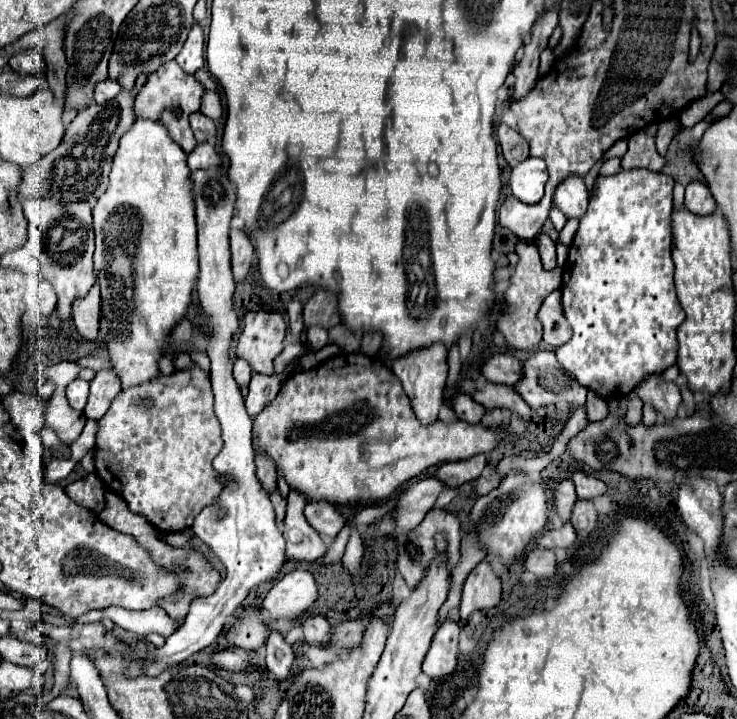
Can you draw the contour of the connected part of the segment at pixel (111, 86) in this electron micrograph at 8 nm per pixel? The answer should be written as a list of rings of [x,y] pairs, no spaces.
[[[101,81],[97,83],[97,89],[95,89],[95,101],[97,103],[105,103],[105,101],[111,101],[117,93],[121,91],[121,85],[117,81]]]

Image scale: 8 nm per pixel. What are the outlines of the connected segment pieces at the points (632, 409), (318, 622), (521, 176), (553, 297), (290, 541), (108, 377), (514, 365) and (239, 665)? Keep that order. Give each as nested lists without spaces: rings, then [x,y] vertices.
[[[629,393],[625,395],[625,401],[627,401],[627,423],[629,425],[637,425],[641,421],[641,407],[643,407],[643,401],[637,397],[637,393]]]
[[[309,615],[301,617],[301,627],[303,627],[303,637],[311,645],[321,645],[327,643],[331,637],[331,625],[323,615]]]
[[[529,157],[511,171],[511,181],[509,181],[511,191],[519,201],[527,205],[541,201],[545,183],[547,183],[547,167],[543,159]]]
[[[553,291],[541,305],[539,321],[543,325],[543,343],[551,349],[557,349],[571,338],[571,325],[563,315],[561,305],[561,291]]]
[[[291,489],[287,497],[287,517],[285,517],[283,537],[287,543],[287,559],[311,563],[325,555],[327,545],[321,539],[321,535],[315,533],[307,523],[303,515],[305,505],[307,505],[307,497],[301,491]]]
[[[97,371],[95,379],[91,381],[91,395],[89,405],[83,409],[87,419],[101,419],[109,409],[111,401],[119,395],[121,381],[113,371]]]
[[[497,353],[497,355],[491,355],[489,359],[485,359],[485,363],[479,367],[479,371],[487,381],[509,385],[509,387],[513,387],[521,379],[519,359],[513,355],[503,355],[503,353]]]
[[[225,649],[225,651],[219,651],[213,655],[213,661],[227,669],[227,671],[241,671],[241,669],[247,669],[247,655],[243,651],[237,651],[237,649]]]

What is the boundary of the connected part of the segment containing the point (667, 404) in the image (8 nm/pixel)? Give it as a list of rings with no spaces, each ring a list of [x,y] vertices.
[[[649,375],[645,381],[641,381],[637,389],[641,393],[639,397],[651,403],[655,411],[661,413],[661,417],[665,419],[677,417],[677,409],[681,403],[681,391],[675,383],[667,383],[659,375]]]

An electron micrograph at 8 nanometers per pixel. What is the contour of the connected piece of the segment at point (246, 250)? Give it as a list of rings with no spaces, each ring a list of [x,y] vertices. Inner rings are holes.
[[[231,229],[231,265],[233,265],[233,277],[235,281],[241,281],[247,277],[253,261],[253,243],[249,235],[241,229]]]

